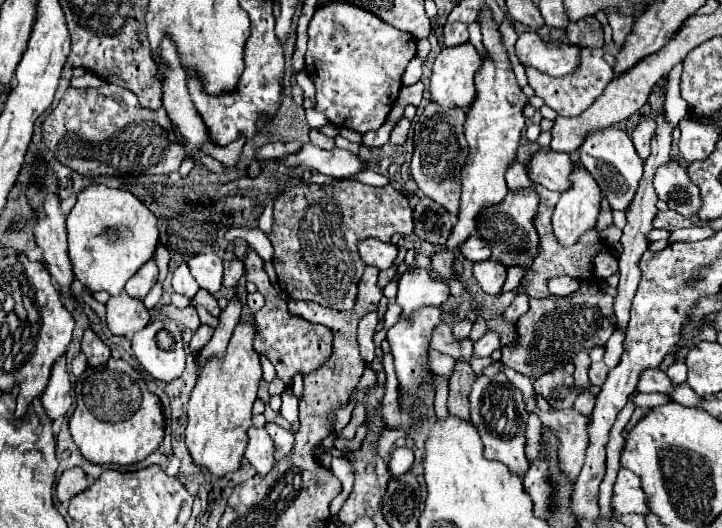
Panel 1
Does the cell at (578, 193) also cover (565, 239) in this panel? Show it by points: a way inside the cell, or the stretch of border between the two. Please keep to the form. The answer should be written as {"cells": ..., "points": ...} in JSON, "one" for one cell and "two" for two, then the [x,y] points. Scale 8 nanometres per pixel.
{"cells":"one","points":[[570,237]]}

